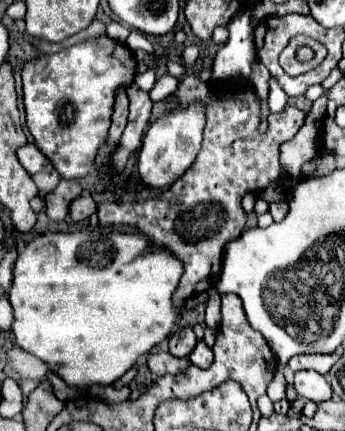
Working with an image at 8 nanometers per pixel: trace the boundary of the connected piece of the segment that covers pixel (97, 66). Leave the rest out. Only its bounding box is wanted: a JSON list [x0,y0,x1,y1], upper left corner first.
[23,37,137,179]

